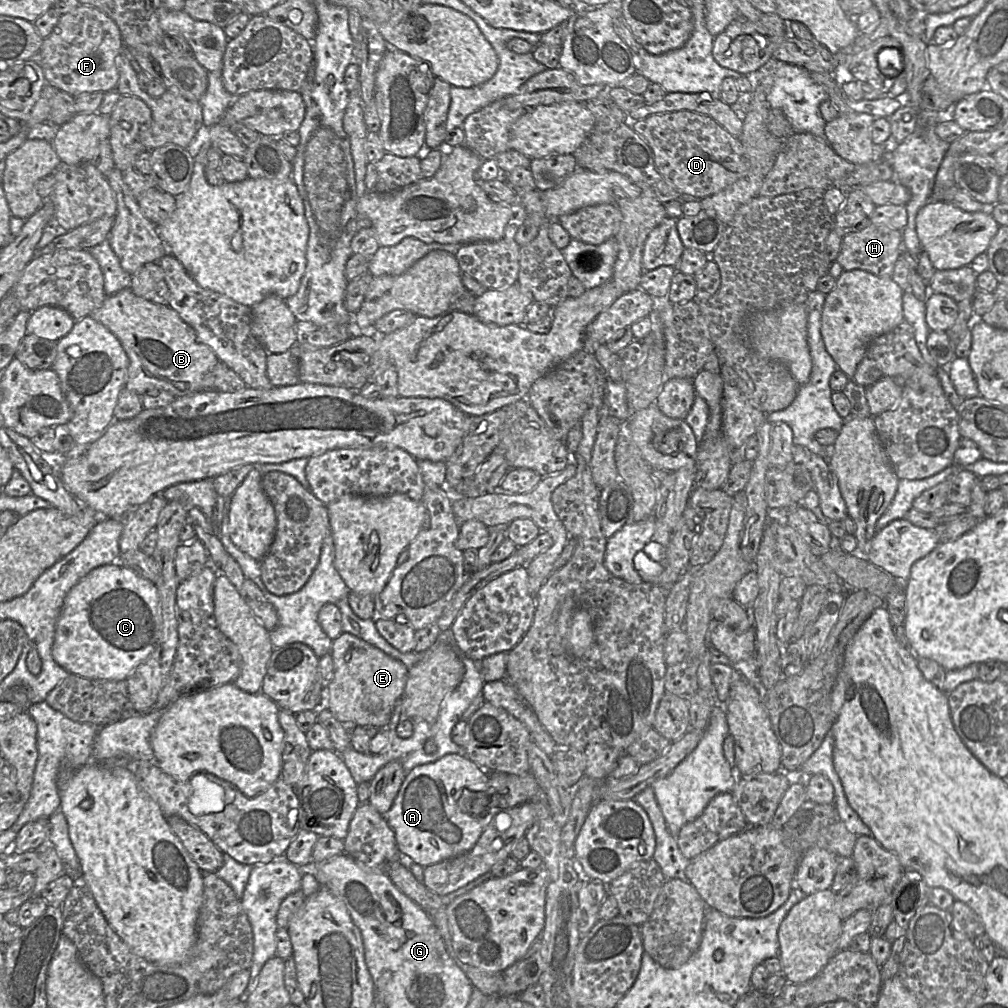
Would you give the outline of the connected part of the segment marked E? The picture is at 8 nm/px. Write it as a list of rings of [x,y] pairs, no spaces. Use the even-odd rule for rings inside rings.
[[[348,632],[333,640],[331,654],[333,677],[326,688],[324,705],[347,726],[387,728],[395,705],[404,693],[408,677],[405,664]]]

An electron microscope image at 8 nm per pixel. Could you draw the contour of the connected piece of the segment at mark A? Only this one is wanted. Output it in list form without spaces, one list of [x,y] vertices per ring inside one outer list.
[[[464,752],[447,754],[447,755],[441,757],[440,759],[438,759],[437,761],[417,765],[406,774],[404,781],[398,791],[398,794],[397,794],[390,810],[385,815],[390,827],[395,832],[396,843],[398,846],[398,850],[399,850],[400,854],[402,855],[402,858],[407,859],[409,862],[414,862],[423,867],[427,867],[429,865],[433,865],[433,864],[442,862],[444,860],[464,854],[464,853],[470,851],[475,846],[475,844],[479,840],[481,834],[483,833],[484,829],[488,826],[488,824],[493,819],[493,817],[498,812],[507,809],[507,808],[502,808],[499,805],[492,805],[492,795],[491,795],[491,804],[489,805],[488,809],[484,813],[482,813],[482,814],[465,813],[459,806],[459,798],[461,797],[463,790],[465,788],[468,788],[472,791],[485,791],[486,792],[487,790],[490,789],[490,786],[489,786],[488,771],[485,771],[478,764],[476,764],[471,759],[469,759],[464,754]]]

